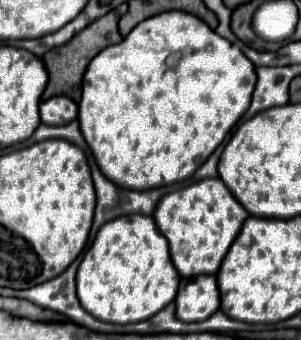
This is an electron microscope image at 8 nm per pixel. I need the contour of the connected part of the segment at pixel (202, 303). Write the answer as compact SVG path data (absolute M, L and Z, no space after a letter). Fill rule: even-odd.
M198 275L182 279L176 295L176 317L180 321L204 321L220 307L216 275Z

